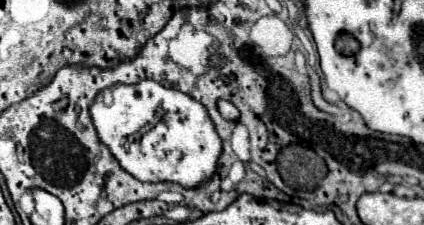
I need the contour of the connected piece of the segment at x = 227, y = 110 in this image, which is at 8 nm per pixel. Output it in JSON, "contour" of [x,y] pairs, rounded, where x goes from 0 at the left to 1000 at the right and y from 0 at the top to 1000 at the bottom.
{"contour":[[[514,444],[514,489],[519,489],[519,507],[533,524],[533,533],[557,533],[561,524],[561,480],[547,462],[547,453],[538,453],[538,444]]]}

